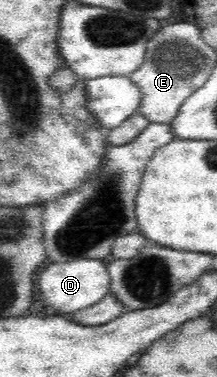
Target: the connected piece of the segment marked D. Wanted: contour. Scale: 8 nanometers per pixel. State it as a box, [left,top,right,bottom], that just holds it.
[39,258,111,314]

